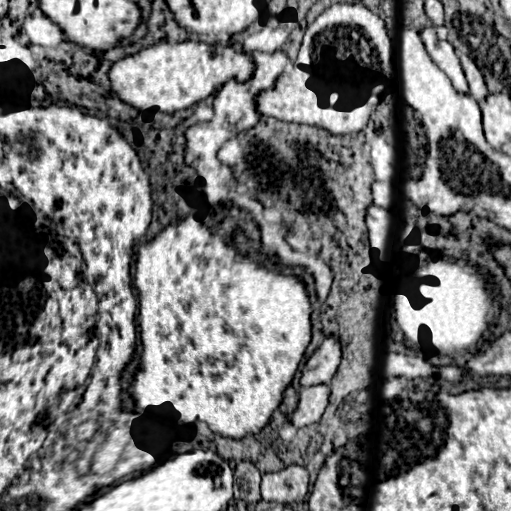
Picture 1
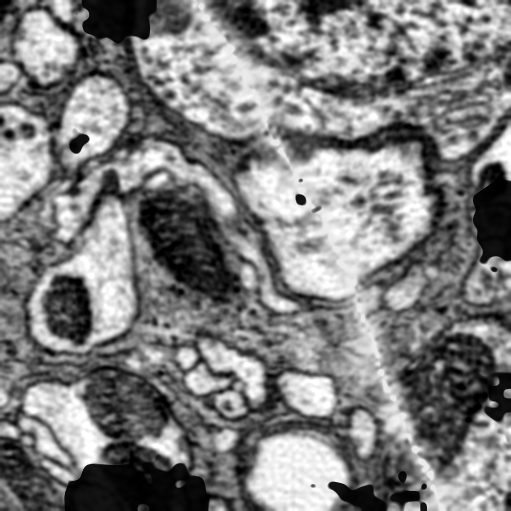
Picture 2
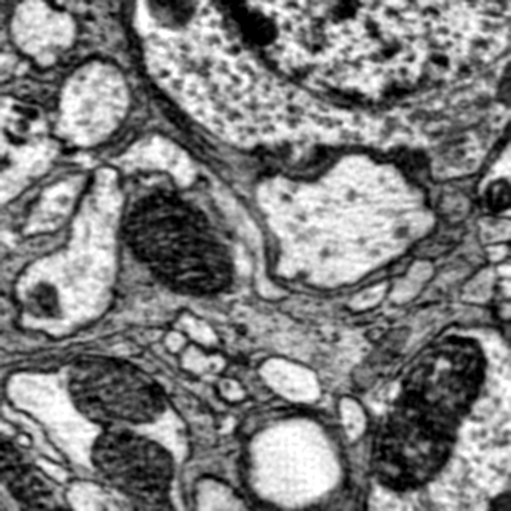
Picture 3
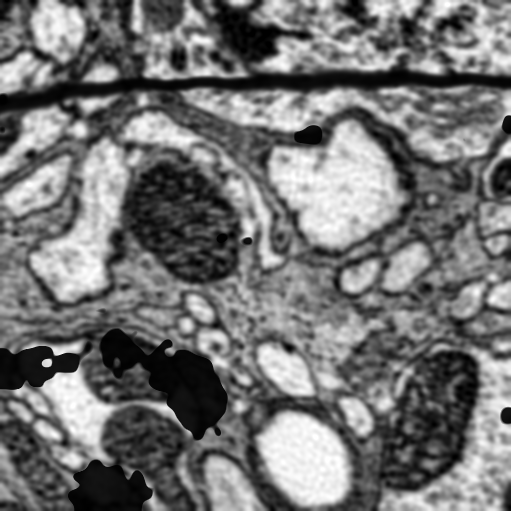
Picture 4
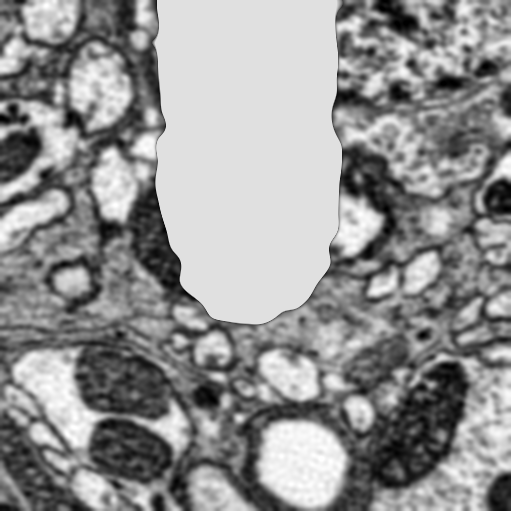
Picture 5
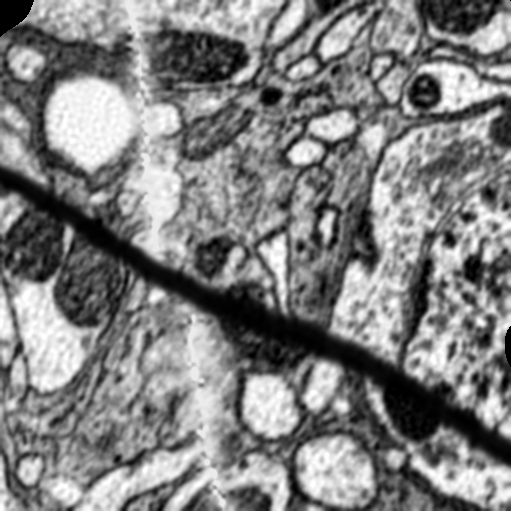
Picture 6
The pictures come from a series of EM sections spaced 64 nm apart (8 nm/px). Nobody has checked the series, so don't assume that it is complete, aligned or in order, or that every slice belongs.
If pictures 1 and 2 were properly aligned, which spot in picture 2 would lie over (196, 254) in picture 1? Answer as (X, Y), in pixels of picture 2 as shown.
(253, 194)

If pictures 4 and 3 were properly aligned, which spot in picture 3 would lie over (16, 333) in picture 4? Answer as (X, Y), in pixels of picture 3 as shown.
(4, 354)

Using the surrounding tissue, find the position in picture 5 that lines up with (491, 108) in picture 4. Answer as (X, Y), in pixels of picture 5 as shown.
(483, 126)

